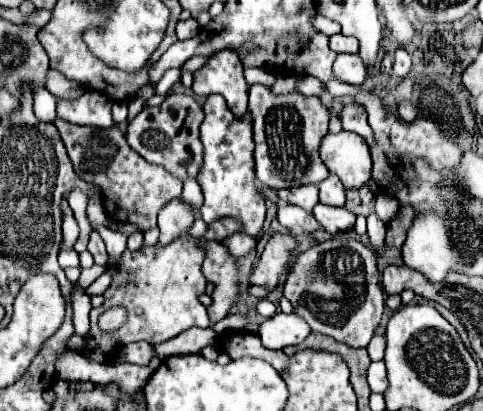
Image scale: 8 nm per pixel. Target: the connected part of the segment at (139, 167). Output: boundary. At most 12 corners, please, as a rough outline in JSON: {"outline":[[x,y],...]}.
{"outline":[[61,117],[75,173],[103,187],[113,221],[151,229],[183,181],[117,127]]}

